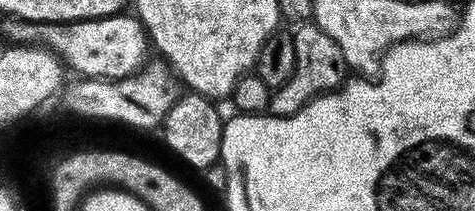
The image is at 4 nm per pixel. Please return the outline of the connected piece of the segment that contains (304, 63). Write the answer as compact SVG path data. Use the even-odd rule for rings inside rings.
M301 24L292 31L292 36L295 44L295 72L291 80L287 80L287 84L283 84L269 95L268 113L274 114L277 118L286 118L299 112L320 94L327 94L330 90L337 89L347 78L343 52L339 52L339 44L335 44L335 40L331 40L331 36L323 32L323 28L312 24Z

